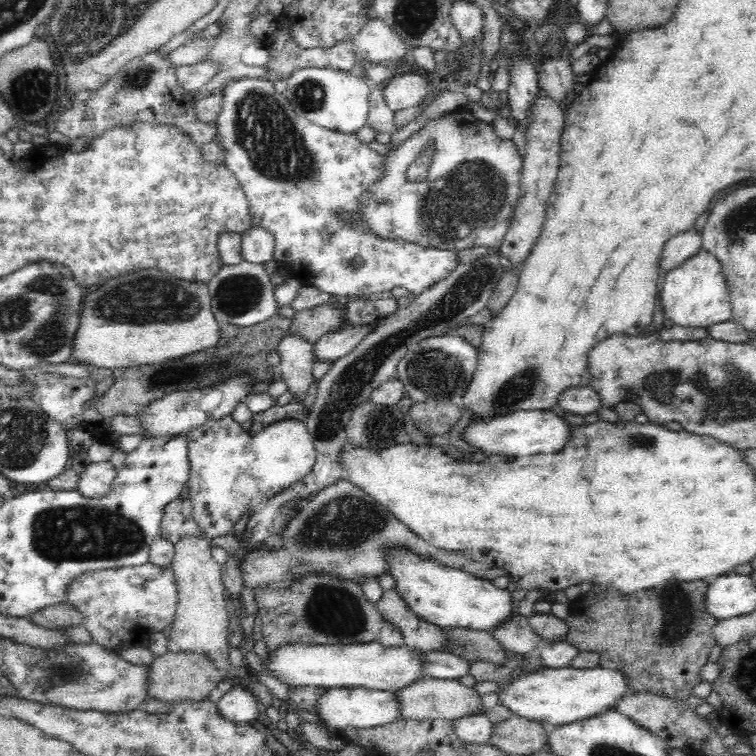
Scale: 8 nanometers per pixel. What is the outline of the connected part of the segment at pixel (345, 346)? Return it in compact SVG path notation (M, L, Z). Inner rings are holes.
M375 324L364 326L345 325L338 331L332 331L321 336L312 344L314 362L332 362L342 358L361 342L362 338L374 330Z

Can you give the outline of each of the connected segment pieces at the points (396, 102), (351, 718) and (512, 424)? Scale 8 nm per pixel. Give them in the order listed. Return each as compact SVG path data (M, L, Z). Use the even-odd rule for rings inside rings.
M407 73L386 81L382 88L382 97L388 108L394 112L412 108L422 103L427 96L427 78L421 74Z
M362 687L326 688L325 694L317 700L316 722L327 730L334 728L341 732L344 729L357 728L375 730L377 727L399 721L401 716L400 701L396 693L382 689L367 689Z
M548 409L522 410L510 415L499 415L498 417L485 420L470 420L461 436L470 445L469 451L475 456L483 459L489 455L503 455L506 457L520 457L523 454L554 455L561 452L572 435L572 427L560 416L556 416Z

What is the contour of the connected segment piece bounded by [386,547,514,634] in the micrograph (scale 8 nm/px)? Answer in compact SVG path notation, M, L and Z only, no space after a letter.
M392 547L388 550L388 571L394 582L394 589L400 595L400 599L410 607L410 610L421 616L426 622L435 624L441 628L463 628L469 631L478 630L492 632L501 623L504 623L509 616L512 616L512 598L510 591L498 590L492 581L475 577L469 572L450 568L436 560L422 559L418 555L411 554L410 551L403 550L402 547Z

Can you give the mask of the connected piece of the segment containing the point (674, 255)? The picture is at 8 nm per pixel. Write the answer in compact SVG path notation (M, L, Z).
M694 227L686 232L678 233L670 242L666 242L662 250L662 260L658 264L661 281L667 272L681 265L690 256L694 256L702 246L701 233L696 233Z

